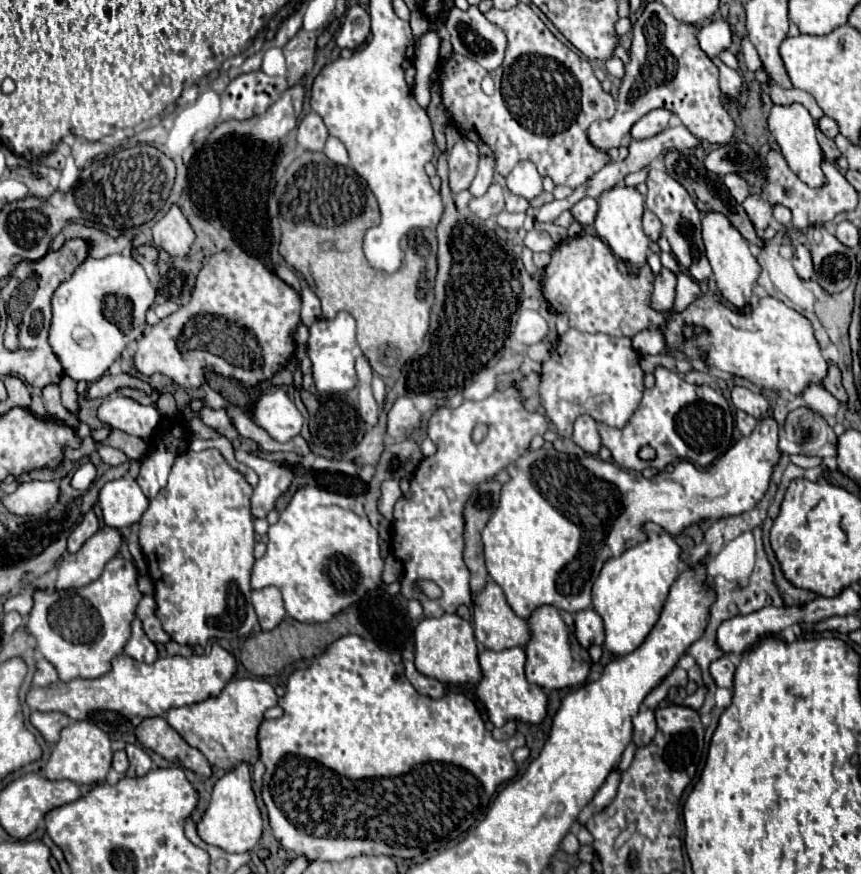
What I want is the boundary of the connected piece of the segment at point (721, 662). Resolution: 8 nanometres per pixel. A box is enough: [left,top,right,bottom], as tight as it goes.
[711,657,735,687]

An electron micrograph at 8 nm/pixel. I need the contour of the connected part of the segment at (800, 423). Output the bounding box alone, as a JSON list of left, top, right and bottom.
[779,407,837,455]

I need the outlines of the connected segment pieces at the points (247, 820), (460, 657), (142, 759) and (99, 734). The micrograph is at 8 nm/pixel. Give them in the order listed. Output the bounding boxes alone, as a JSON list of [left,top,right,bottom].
[[197,763,263,853],[415,613,481,683],[125,743,153,777],[45,721,111,785]]

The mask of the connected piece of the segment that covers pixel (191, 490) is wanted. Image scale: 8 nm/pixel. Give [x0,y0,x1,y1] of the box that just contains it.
[139,449,259,645]

